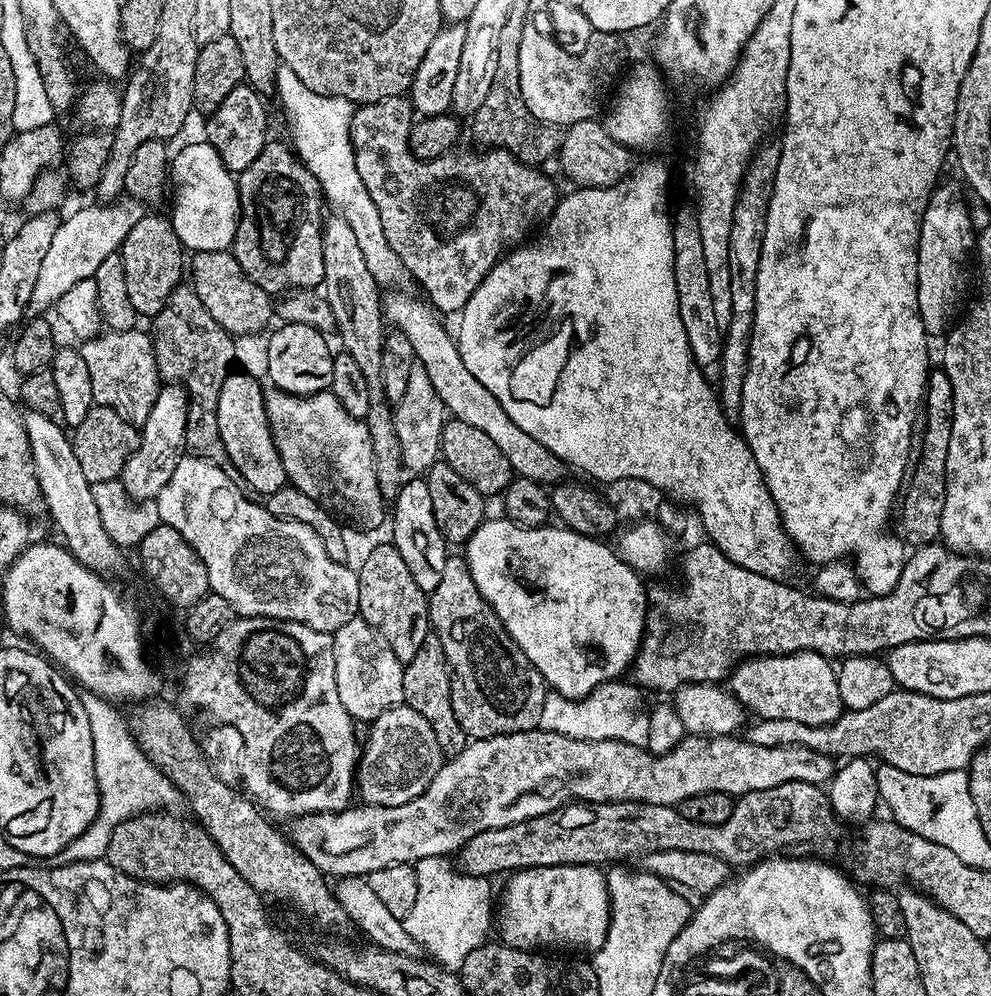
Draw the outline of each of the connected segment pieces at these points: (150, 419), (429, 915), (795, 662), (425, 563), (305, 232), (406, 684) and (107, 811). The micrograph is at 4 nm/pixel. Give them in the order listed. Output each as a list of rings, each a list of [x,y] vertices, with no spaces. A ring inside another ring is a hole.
[[[168,382],[154,398],[154,406],[139,429],[140,441],[118,477],[124,491],[136,502],[152,502],[160,495],[162,486],[169,481],[174,466],[185,451],[186,418],[188,417],[188,392],[183,383]]]
[[[431,856],[415,861],[414,871],[418,878],[418,899],[410,914],[404,919],[404,929],[418,942],[421,950],[436,964],[448,972],[459,973],[466,956],[476,947],[481,947],[489,939],[488,931],[494,928],[494,896],[492,900],[493,881],[487,876],[471,876],[461,870],[451,859],[443,856]]]
[[[791,652],[788,656],[745,658],[730,673],[730,691],[749,713],[757,712],[755,715],[759,719],[790,718],[794,722],[806,722],[806,726],[822,726],[834,722],[842,711],[836,681],[837,669],[828,664],[831,664],[829,657],[819,656],[817,652]]]
[[[405,479],[400,492],[394,499],[394,505],[396,505],[396,509],[393,512],[391,509],[390,512],[390,524],[392,520],[391,543],[396,545],[398,554],[402,554],[402,562],[406,562],[406,567],[409,568],[414,582],[418,582],[418,586],[423,592],[430,593],[442,579],[442,569],[446,567],[450,548],[438,530],[438,522],[434,522],[434,506],[430,503],[427,479]]]
[[[275,138],[269,139],[264,145],[264,149],[258,154],[258,158],[254,158],[254,162],[250,162],[250,166],[246,166],[244,172],[239,173],[238,187],[240,189],[240,210],[241,218],[236,223],[236,239],[232,241],[231,251],[235,252],[238,262],[242,266],[244,273],[250,277],[258,286],[262,286],[262,290],[266,290],[269,294],[288,294],[293,290],[299,289],[315,289],[317,286],[323,285],[323,234],[322,224],[320,224],[320,211],[326,208],[326,200],[322,195],[321,184],[311,168],[300,159],[299,155],[291,147],[288,148],[284,144],[279,144]]]
[[[435,634],[427,636],[422,646],[418,646],[418,654],[414,654],[414,658],[410,658],[410,662],[404,665],[402,690],[404,703],[409,708],[418,710],[418,714],[426,718],[430,730],[434,730],[434,739],[438,741],[441,757],[451,758],[462,754],[464,747],[470,743],[470,738],[464,733],[462,726],[458,726],[458,717],[454,715],[452,678],[442,650],[442,642]]]
[[[92,693],[81,695],[80,701],[86,710],[86,714],[90,718],[90,734],[94,742],[94,762],[96,763],[96,781],[98,782],[98,790],[100,791],[100,809],[96,815],[96,821],[83,832],[74,842],[70,842],[63,850],[62,856],[65,861],[74,860],[103,860],[108,855],[108,847],[110,846],[110,834],[114,830],[114,826],[118,826],[122,822],[126,822],[131,816],[138,816],[142,812],[154,812],[157,810],[175,809],[176,803],[181,803],[182,795],[172,784],[170,778],[166,776],[154,764],[150,762],[150,758],[146,756],[133,740],[132,733],[126,727],[124,718],[120,718],[115,712],[113,705]]]

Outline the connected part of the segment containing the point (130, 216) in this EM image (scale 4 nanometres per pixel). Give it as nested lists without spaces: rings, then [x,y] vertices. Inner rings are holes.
[[[127,194],[108,203],[94,204],[93,208],[80,208],[73,216],[65,215],[61,219],[50,242],[50,250],[46,250],[46,258],[42,258],[42,270],[38,270],[38,278],[34,282],[30,303],[33,313],[47,313],[47,308],[49,310],[57,304],[62,294],[75,283],[95,277],[99,264],[110,258],[110,254],[120,251],[126,234],[130,234],[130,230],[134,230],[146,215],[145,205]]]

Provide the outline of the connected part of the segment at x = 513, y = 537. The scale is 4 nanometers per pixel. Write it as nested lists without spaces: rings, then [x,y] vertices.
[[[499,518],[500,520],[485,519],[474,530],[474,534],[463,545],[462,555],[468,561],[468,569],[474,578],[474,586],[486,598],[486,602],[498,614],[502,626],[510,634],[510,638],[530,658],[530,662],[542,674],[545,685],[551,691],[564,695],[568,700],[581,700],[588,696],[596,687],[602,686],[608,681],[615,681],[623,677],[629,671],[630,665],[640,650],[640,642],[646,631],[646,599],[644,600],[644,588],[640,585],[641,573],[621,560],[619,555],[611,547],[603,544],[603,539],[594,536],[583,536],[574,530],[563,526],[541,526],[539,528],[523,528],[513,520]]]

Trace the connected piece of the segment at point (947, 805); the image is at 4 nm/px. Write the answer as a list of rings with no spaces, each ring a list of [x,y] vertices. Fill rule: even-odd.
[[[881,763],[876,768],[876,791],[879,799],[889,808],[891,819],[906,830],[926,838],[930,842],[938,842],[938,846],[946,846],[946,850],[954,850],[962,862],[968,861],[968,797],[965,792],[966,772],[957,775],[954,772],[943,772],[933,776],[906,774],[894,766]]]

